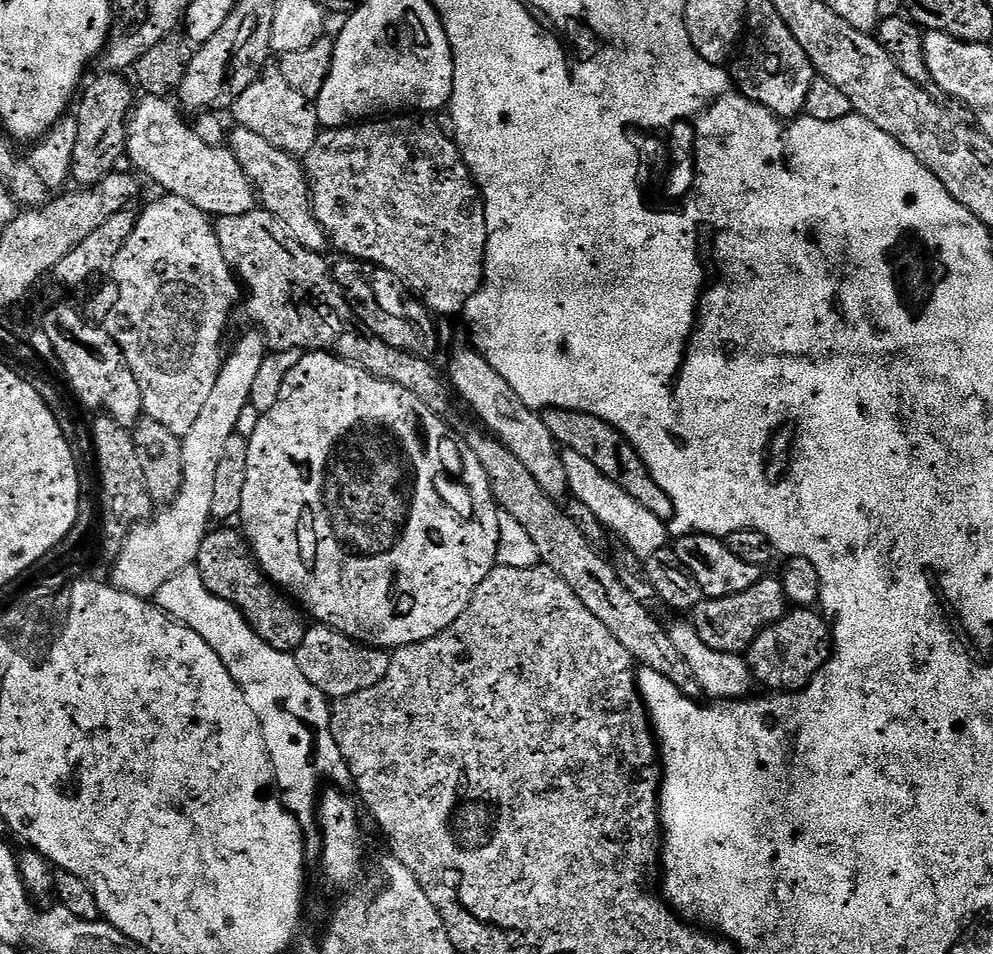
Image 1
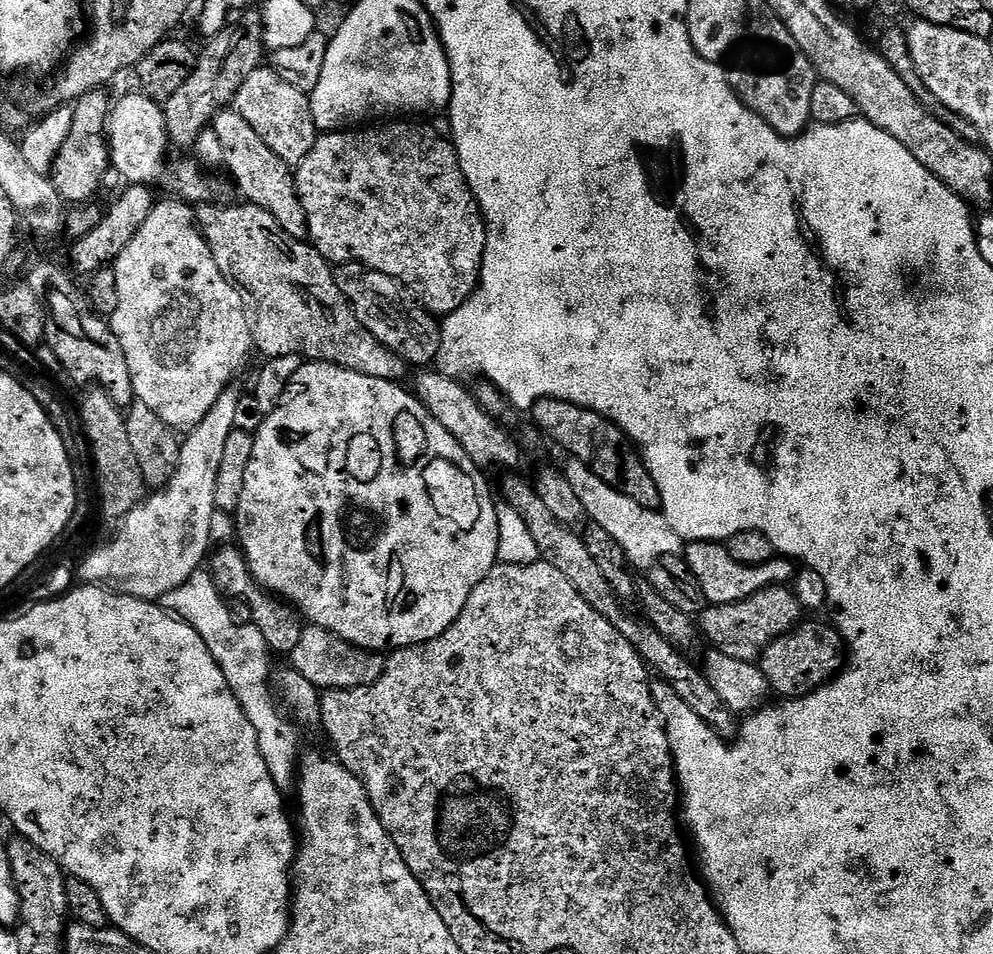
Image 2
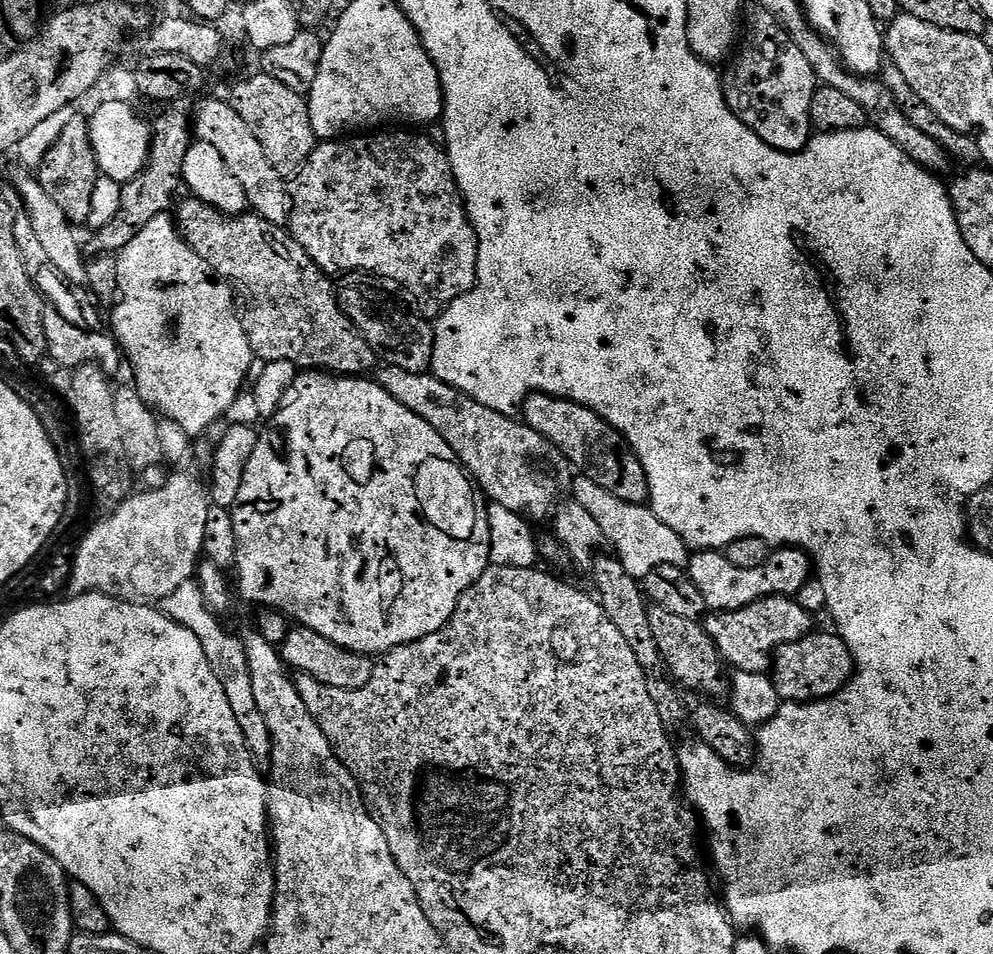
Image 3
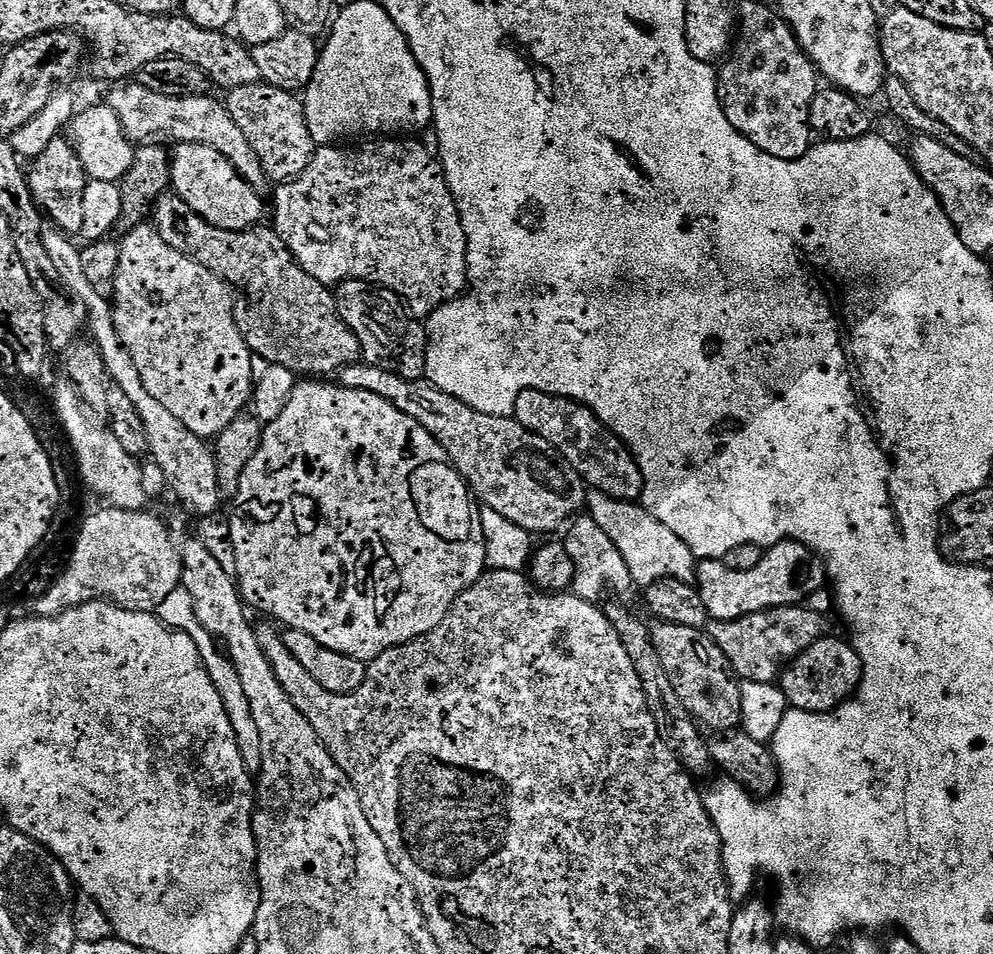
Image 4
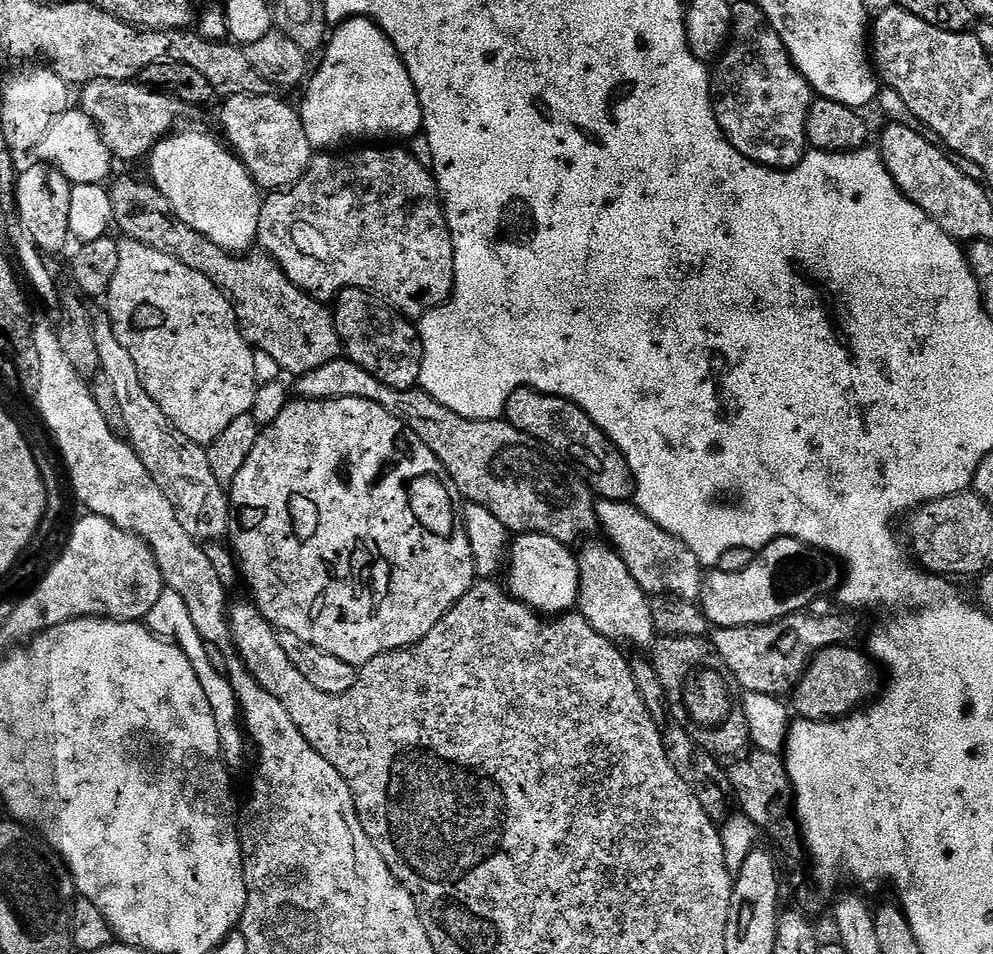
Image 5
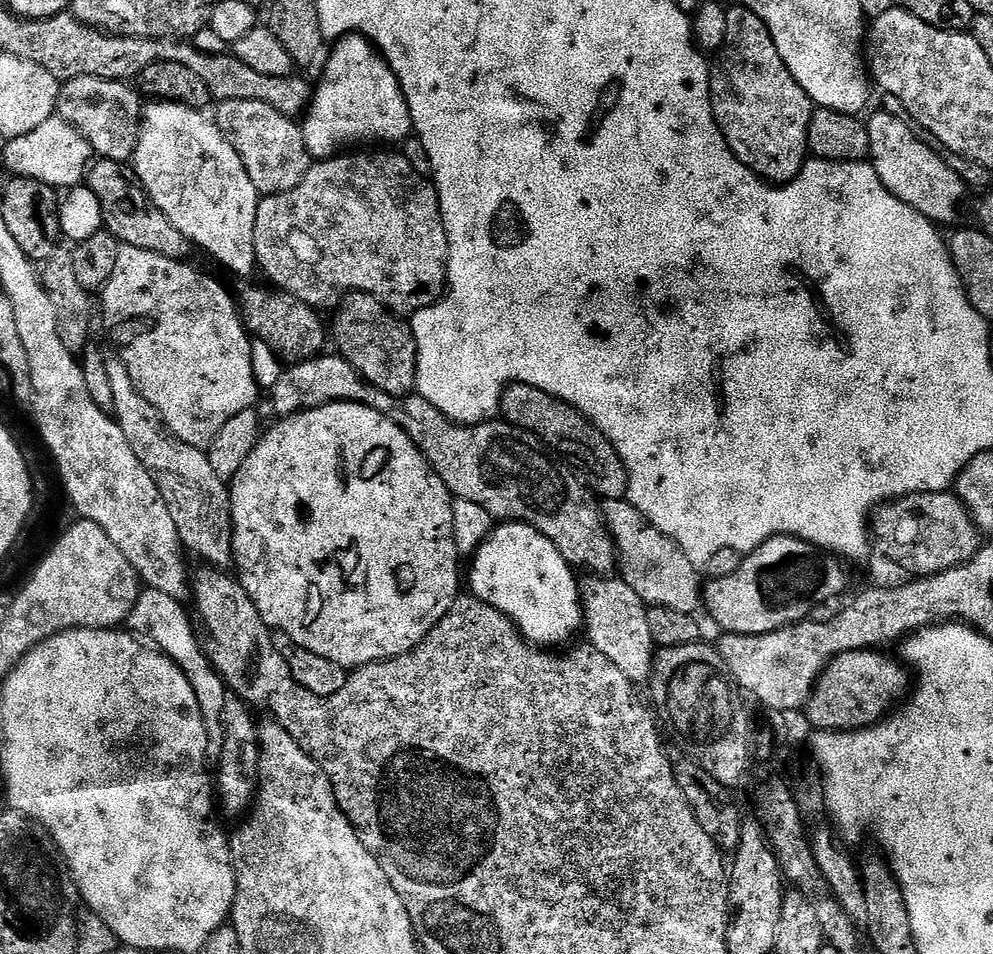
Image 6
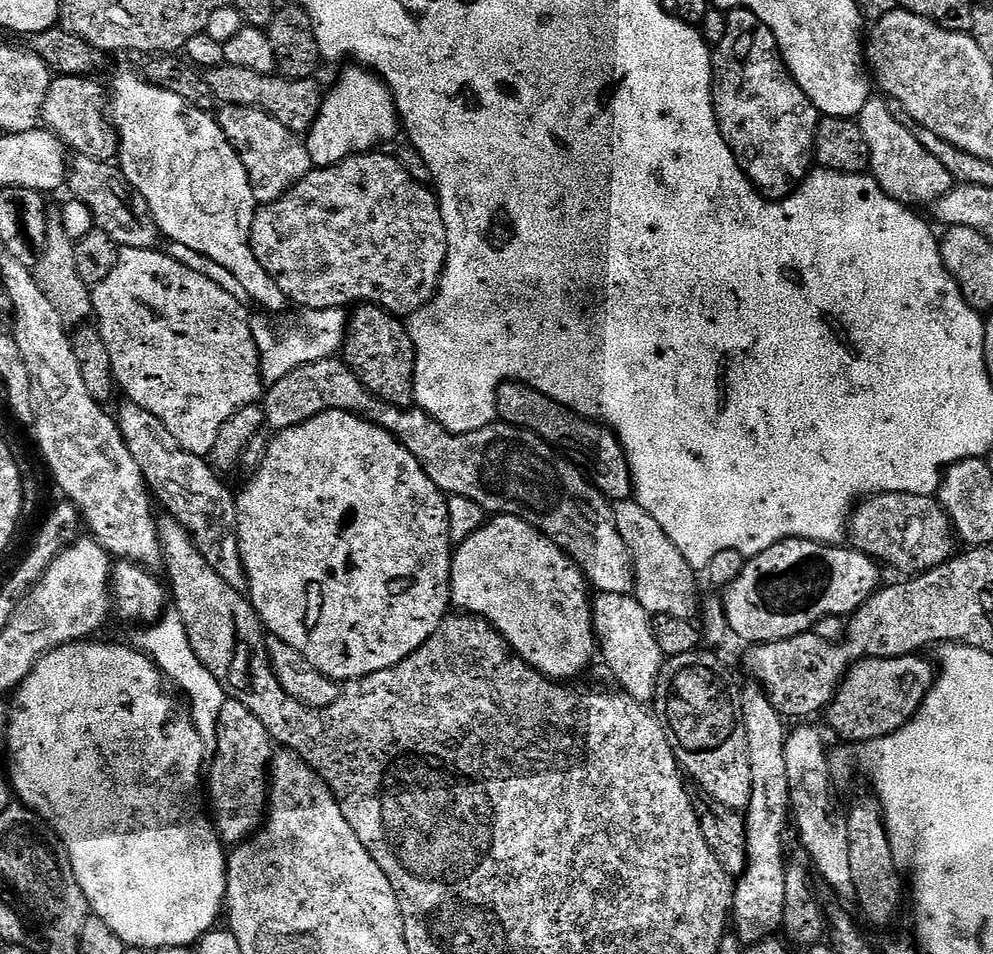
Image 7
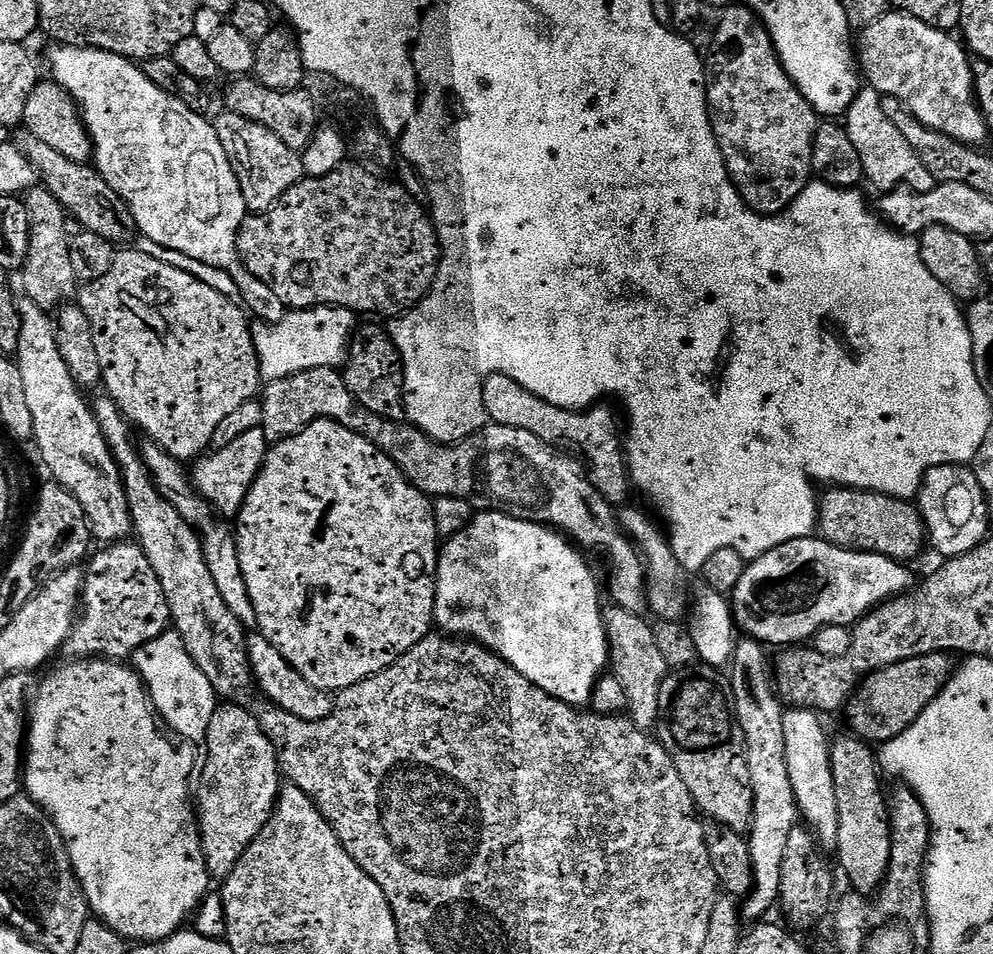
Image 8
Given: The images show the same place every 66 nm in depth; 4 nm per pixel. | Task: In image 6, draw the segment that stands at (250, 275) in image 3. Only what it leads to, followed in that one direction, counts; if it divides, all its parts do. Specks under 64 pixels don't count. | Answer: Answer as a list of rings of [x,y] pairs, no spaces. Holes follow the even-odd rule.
[[[97,159],[86,173],[87,191],[93,192],[101,202],[104,215],[103,227],[121,245],[138,246],[154,254],[162,254],[171,260],[187,261],[188,255],[194,252],[194,245],[185,238],[182,230],[152,205],[139,183],[134,182],[134,172],[127,163],[119,160]],[[244,288],[240,292],[240,296],[238,292],[238,307],[242,313],[245,328],[259,343],[270,346],[281,361],[287,362],[289,365],[312,360],[315,356],[321,355],[325,351],[324,336],[326,340],[326,324],[320,321],[321,313],[309,304],[304,304],[298,298],[294,298],[289,292],[271,291],[267,292],[264,288]]]

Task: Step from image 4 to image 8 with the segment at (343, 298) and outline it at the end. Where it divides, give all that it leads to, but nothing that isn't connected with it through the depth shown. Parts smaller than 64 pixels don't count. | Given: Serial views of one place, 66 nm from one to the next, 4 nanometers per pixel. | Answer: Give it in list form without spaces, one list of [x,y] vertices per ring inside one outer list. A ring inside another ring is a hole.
[[[361,323],[352,333],[348,345],[346,363],[342,375],[346,386],[374,414],[397,422],[405,419],[404,410],[404,364],[400,352],[394,346],[391,335],[376,324]]]

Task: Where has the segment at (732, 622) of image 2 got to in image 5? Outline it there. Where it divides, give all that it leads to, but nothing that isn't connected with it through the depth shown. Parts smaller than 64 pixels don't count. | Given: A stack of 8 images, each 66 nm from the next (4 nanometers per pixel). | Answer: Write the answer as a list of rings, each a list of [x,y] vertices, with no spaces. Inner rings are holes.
[[[802,611],[769,624],[715,629],[710,643],[744,692],[784,698],[795,688],[817,654],[836,644],[847,645],[851,636],[852,624],[841,614],[816,618]]]

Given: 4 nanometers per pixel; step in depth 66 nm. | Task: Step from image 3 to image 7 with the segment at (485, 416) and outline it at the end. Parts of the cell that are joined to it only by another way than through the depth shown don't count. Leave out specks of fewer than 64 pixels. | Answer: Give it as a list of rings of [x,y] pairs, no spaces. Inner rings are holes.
[[[343,359],[319,360],[290,370],[286,378],[274,382],[262,397],[264,422],[269,429],[281,432],[290,426],[298,426],[319,412],[342,410],[384,428],[395,436],[396,441],[418,460],[422,470],[438,486],[441,492],[451,496],[468,498],[484,508],[485,513],[497,516],[513,516],[534,526],[547,540],[552,540],[572,559],[585,580],[597,593],[626,595],[635,589],[636,575],[630,546],[622,542],[618,526],[612,521],[612,504],[587,479],[585,473],[571,459],[565,458],[553,445],[544,443],[539,436],[522,428],[513,428],[503,422],[493,422],[482,430],[473,432],[448,432],[434,418],[415,406],[401,410],[382,402],[373,392],[368,392]]]

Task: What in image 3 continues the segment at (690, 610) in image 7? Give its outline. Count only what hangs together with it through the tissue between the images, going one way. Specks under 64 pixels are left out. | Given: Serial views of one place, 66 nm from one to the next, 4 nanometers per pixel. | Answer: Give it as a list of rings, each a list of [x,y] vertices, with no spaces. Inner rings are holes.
[[[577,475],[571,481],[570,496],[571,499],[577,500],[583,509],[598,522],[605,541],[609,545],[612,543],[613,549],[611,548],[611,551],[616,559],[622,562],[622,566],[626,566],[626,574],[630,574],[637,582],[643,581],[646,574],[658,570],[658,566],[678,566],[679,568],[684,568],[687,565],[690,555],[688,545],[684,543],[682,537],[674,534],[674,530],[670,530],[670,526],[666,526],[666,522],[662,522],[653,514],[651,507],[643,504],[622,502],[622,498],[614,498],[614,494],[610,494],[610,490],[602,490],[602,486],[590,482],[588,476],[582,475]]]

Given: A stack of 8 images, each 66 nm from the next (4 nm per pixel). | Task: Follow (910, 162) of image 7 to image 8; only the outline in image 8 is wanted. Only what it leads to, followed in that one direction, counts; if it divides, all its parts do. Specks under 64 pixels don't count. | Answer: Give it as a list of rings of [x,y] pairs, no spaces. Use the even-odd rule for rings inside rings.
[[[871,86],[861,87],[854,102],[848,107],[842,123],[848,129],[850,142],[854,142],[854,150],[858,150],[858,158],[862,158],[862,166],[867,183],[880,188],[881,193],[891,192],[903,186],[913,192],[928,192],[938,184],[936,177],[926,170],[922,158],[898,134],[898,126],[886,118],[886,110],[882,110],[884,97]]]

